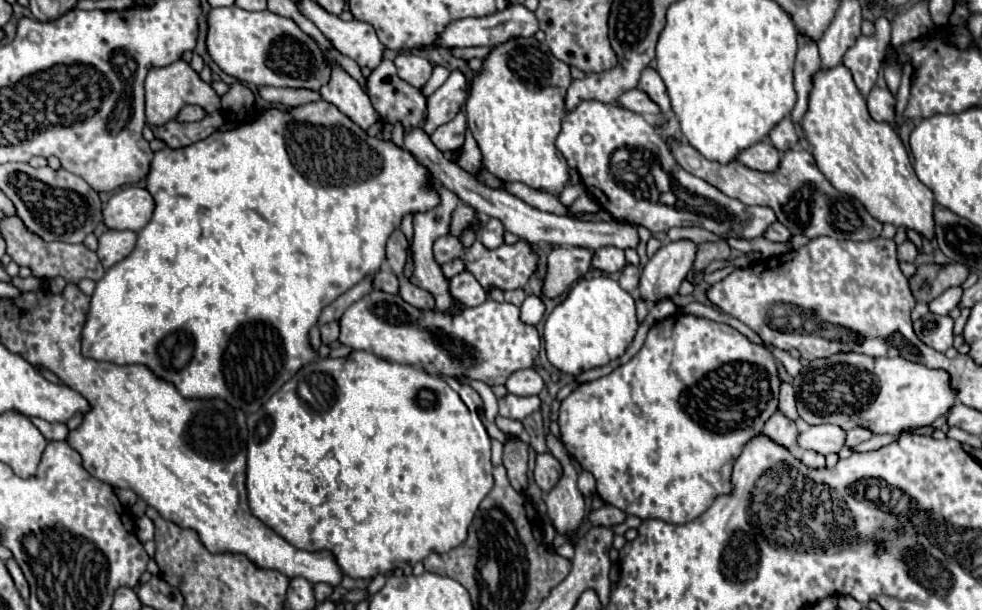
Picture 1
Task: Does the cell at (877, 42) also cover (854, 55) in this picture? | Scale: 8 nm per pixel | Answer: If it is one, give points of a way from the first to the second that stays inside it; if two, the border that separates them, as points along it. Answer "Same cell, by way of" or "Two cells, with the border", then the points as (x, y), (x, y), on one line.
Same cell, by way of (866, 48)

